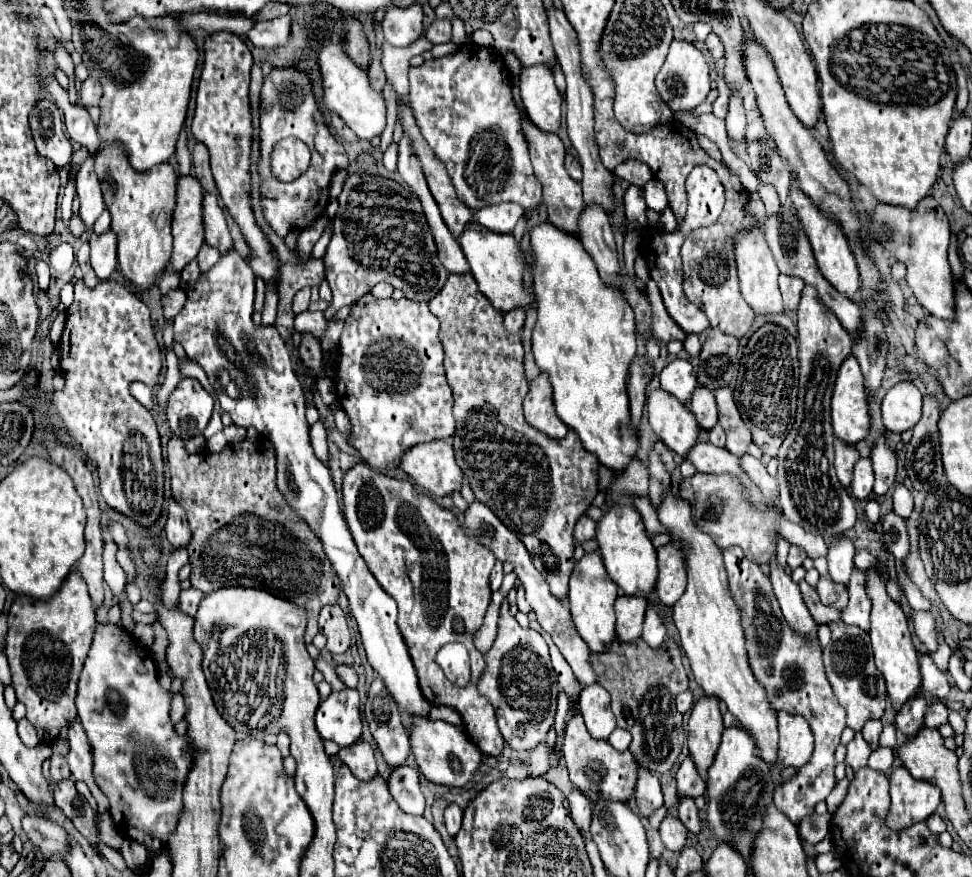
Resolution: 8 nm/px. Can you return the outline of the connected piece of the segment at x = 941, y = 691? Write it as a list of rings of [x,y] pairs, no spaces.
[[[920,656],[920,670],[922,670],[922,680],[924,680],[924,692],[930,692],[936,698],[946,698],[950,692],[950,682],[948,678],[936,668],[930,656]]]

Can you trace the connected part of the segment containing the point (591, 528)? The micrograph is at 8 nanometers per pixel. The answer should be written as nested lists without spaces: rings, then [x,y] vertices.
[[[582,516],[582,518],[576,522],[574,538],[576,538],[578,542],[586,542],[586,540],[592,540],[592,538],[594,538],[594,532],[596,532],[596,522],[590,520],[588,516]]]

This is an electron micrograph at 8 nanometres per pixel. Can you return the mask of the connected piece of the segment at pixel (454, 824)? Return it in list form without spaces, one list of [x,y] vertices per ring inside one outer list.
[[[450,804],[444,810],[444,822],[446,822],[448,834],[454,838],[458,834],[458,830],[460,830],[460,824],[462,824],[462,810],[456,804]]]

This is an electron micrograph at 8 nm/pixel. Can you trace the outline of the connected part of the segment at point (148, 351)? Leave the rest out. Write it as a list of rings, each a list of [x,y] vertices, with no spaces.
[[[82,280],[74,286],[74,302],[66,310],[66,326],[62,334],[62,376],[66,378],[66,388],[52,394],[56,412],[62,416],[68,434],[80,444],[82,452],[94,456],[98,462],[100,474],[100,492],[106,504],[134,520],[136,524],[150,528],[162,514],[164,504],[164,462],[160,454],[160,436],[152,414],[130,394],[132,382],[142,382],[150,388],[158,384],[162,370],[162,356],[158,342],[154,338],[150,310],[148,306],[132,294],[124,284],[106,280],[100,282],[94,290],[86,288]]]

